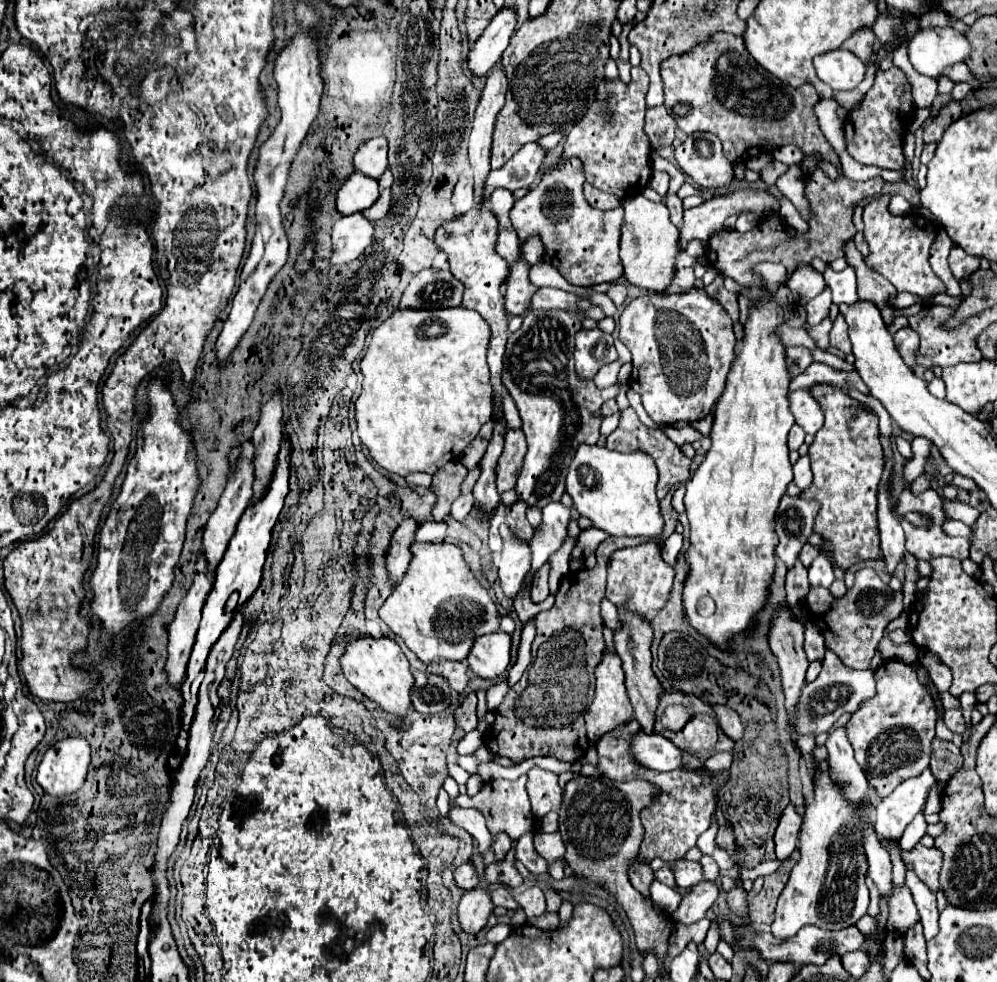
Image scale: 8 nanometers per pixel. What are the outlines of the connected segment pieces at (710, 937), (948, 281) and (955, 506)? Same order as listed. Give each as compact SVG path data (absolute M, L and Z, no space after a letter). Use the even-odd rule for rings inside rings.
M711 921L711 927L706 935L705 941L703 944L705 945L706 949L710 954L713 954L717 950L717 945L720 938L720 931L717 921Z
M939 227L937 237L931 245L931 267L943 279L943 283L947 285L947 295L955 295L955 277L949 271L949 263L947 263L947 255L949 255L951 247L953 247L953 241L943 231L943 227Z
M943 499L943 511L945 511L947 519L959 519L959 521L965 521L967 525L973 525L979 517L979 511L975 507L961 503L961 501Z

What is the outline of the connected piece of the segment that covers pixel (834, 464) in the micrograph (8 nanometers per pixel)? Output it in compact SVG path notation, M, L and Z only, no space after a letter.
M813 387L813 397L819 401L825 413L825 425L815 433L813 443L809 445L813 485L801 493L803 499L817 499L821 503L821 511L815 519L815 533L823 535L829 545L831 559L841 567L849 569L851 565L867 559L881 559L879 549L879 529L877 529L877 485L883 473L883 449L879 443L877 415L863 413L861 403L851 399L845 391L837 391L837 387Z

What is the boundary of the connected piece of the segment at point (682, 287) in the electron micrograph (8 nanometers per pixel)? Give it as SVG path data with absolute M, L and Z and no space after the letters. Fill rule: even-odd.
M685 253L683 263L675 269L673 281L665 287L667 293L681 293L681 291L689 291L689 287L693 287L693 283L695 283L695 273L693 273L693 267L691 267L693 261L695 259Z

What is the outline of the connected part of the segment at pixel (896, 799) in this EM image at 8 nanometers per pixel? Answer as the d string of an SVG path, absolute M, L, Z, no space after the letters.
M923 771L917 779L907 779L875 807L875 831L881 841L899 843L905 827L923 809L935 777Z

